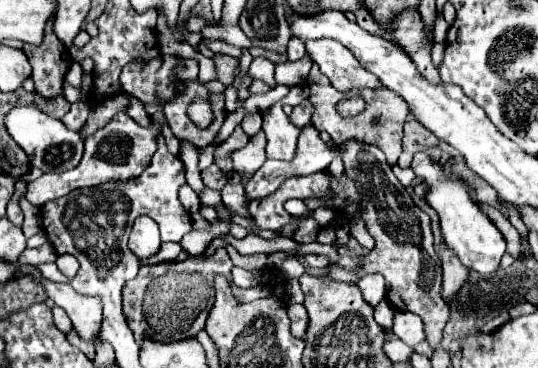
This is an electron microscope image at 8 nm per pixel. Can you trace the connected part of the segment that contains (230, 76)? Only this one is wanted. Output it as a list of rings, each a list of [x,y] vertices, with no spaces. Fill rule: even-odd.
[[[213,54],[215,70],[217,70],[217,80],[225,86],[231,86],[235,80],[235,70],[239,66],[239,58],[225,56],[225,54]]]

